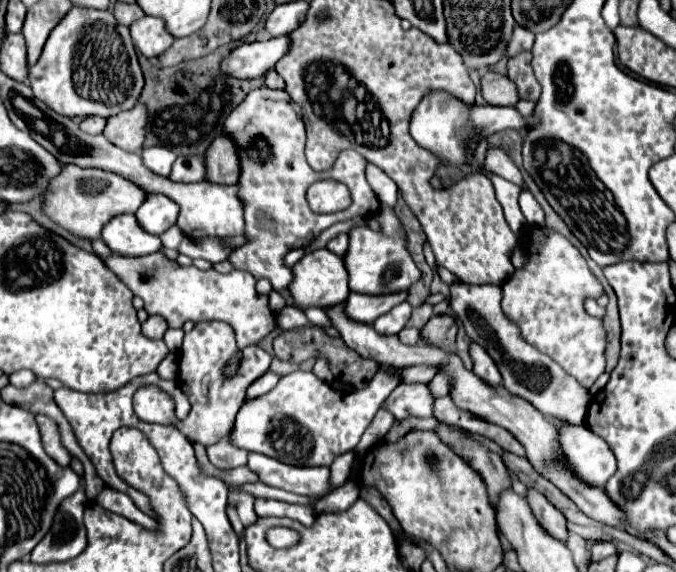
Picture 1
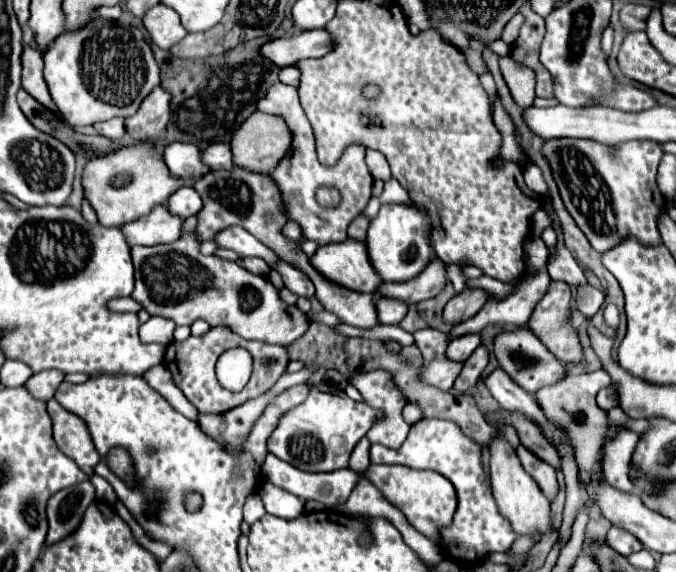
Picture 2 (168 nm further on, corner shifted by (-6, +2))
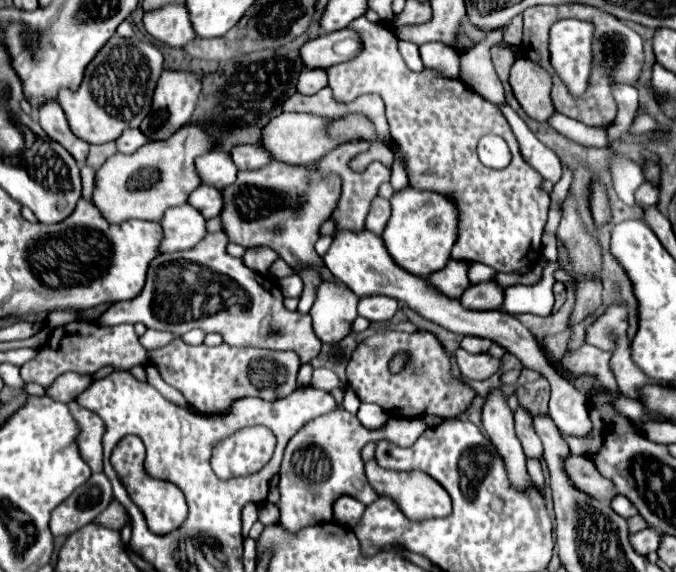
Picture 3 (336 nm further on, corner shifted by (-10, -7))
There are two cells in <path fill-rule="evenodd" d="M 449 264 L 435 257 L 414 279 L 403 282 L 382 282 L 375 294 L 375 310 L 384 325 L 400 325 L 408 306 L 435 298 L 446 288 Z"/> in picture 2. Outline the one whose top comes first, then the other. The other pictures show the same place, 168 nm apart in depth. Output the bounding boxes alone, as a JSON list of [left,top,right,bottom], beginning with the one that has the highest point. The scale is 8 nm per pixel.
[[375,257,448,306],[375,296,408,325]]

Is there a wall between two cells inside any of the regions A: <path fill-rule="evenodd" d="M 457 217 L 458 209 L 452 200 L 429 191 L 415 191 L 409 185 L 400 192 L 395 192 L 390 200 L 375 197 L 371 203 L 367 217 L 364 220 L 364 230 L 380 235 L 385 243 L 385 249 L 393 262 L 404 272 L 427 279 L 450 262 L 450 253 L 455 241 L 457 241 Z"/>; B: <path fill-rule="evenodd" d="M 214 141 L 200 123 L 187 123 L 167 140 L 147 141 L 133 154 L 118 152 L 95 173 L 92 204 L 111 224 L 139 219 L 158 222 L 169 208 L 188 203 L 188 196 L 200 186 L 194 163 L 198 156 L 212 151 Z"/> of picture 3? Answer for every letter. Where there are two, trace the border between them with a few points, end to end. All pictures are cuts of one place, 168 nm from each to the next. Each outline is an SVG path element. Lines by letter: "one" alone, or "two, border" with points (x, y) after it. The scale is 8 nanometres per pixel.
A: two, border (390, 200), (390, 216), (380, 235)
B: one

